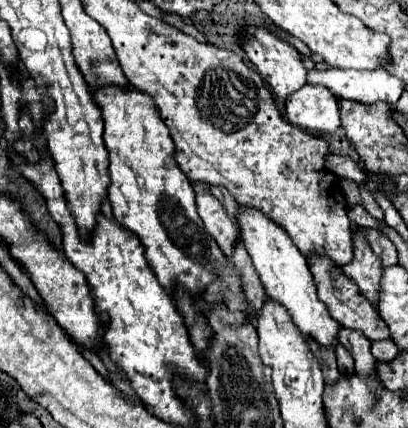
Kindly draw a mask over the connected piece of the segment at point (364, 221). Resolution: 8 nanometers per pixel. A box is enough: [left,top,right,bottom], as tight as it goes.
[348,205,378,229]

